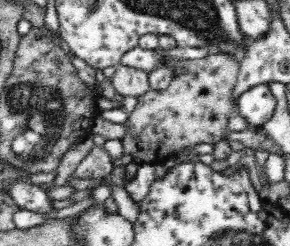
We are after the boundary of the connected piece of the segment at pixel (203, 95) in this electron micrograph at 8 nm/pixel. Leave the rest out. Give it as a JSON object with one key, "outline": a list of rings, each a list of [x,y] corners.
{"outline":[[[211,54],[204,58],[178,59],[173,64],[174,77],[165,90],[150,88],[139,95],[135,110],[125,120],[125,134],[121,138],[124,156],[131,156],[133,163],[161,165],[165,160],[174,158],[185,148],[195,148],[199,144],[215,145],[225,138],[229,118],[240,114],[235,86],[239,72],[239,62],[228,54]]]}

